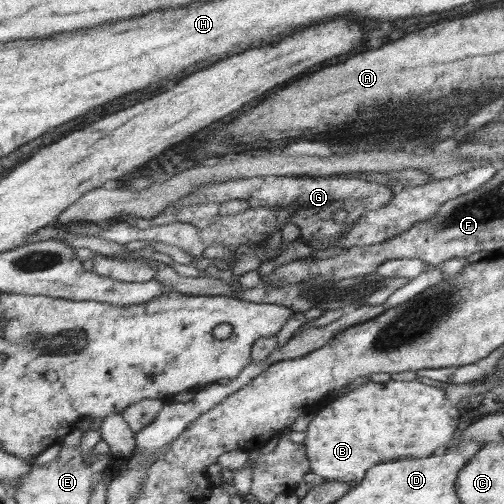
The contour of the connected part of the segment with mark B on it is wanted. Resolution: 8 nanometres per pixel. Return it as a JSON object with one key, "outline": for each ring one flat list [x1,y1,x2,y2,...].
{"outline":[[422,380,367,381,314,412,303,442,309,470,350,487,365,476,369,466,403,460,405,456,425,458,435,448,449,445,459,422,459,412,445,397,443,388]]}

